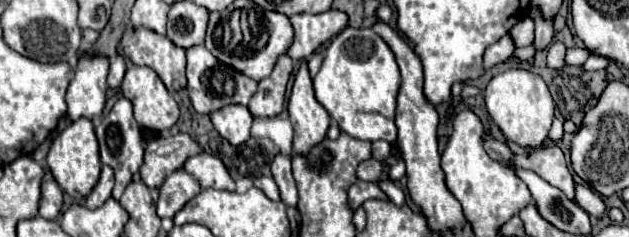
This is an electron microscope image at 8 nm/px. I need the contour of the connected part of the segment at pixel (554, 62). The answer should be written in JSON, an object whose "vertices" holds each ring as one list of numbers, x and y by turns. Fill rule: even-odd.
{"vertices":[[554,42,548,50,548,66,550,68,564,68,564,54,566,54,566,46,562,42]]}

